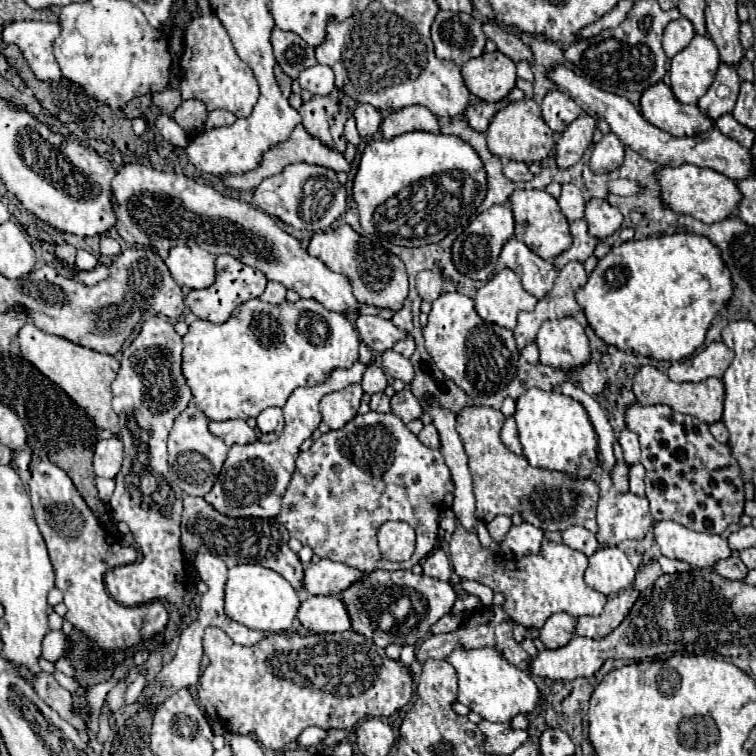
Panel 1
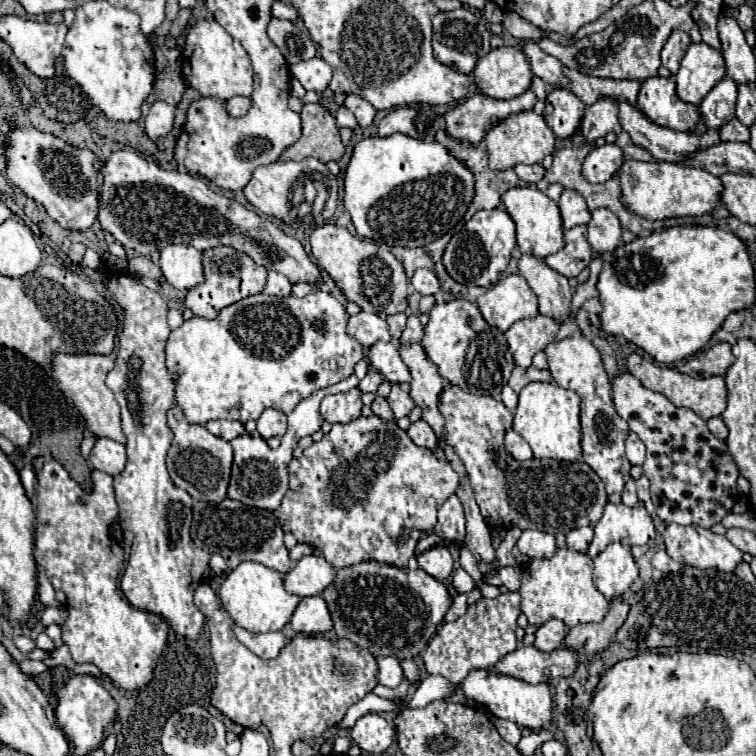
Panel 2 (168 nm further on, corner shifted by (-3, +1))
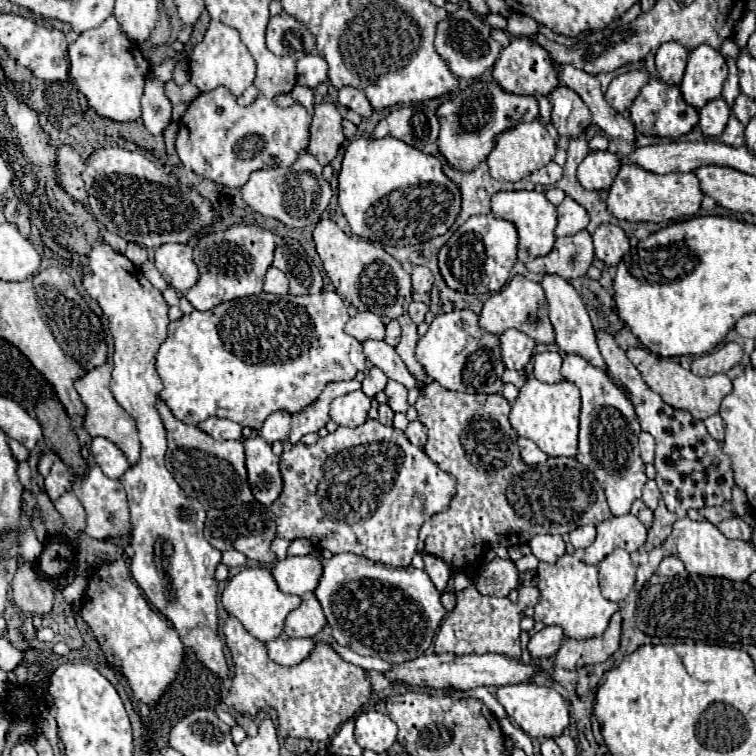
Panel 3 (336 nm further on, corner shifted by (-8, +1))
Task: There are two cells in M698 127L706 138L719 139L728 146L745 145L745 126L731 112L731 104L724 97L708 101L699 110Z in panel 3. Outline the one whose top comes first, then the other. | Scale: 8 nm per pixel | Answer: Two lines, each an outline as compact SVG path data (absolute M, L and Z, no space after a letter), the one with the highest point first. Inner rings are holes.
M716 97L699 110L698 127L706 138L718 139L724 132L731 114L731 104L728 104L724 97Z
M731 114L731 117L724 128L724 132L719 135L719 140L722 143L726 143L728 146L740 147L745 145L745 126L740 123L738 119Z

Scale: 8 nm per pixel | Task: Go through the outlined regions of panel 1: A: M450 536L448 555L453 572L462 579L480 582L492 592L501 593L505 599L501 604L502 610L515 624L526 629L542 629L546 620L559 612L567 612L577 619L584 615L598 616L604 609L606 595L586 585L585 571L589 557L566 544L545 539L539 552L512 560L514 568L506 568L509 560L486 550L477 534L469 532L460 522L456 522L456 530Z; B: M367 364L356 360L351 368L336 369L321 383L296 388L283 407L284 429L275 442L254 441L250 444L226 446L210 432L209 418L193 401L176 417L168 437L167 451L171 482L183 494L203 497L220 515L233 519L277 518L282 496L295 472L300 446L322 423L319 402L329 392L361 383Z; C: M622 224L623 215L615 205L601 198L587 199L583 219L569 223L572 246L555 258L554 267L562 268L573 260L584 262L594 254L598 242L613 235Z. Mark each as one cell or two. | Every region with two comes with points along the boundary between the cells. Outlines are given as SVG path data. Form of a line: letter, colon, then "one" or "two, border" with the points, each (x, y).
A: one
B: two, border (229, 447), (220, 471), (203, 497)
C: two, border (583, 218), (587, 224), (587, 231), (600, 240)

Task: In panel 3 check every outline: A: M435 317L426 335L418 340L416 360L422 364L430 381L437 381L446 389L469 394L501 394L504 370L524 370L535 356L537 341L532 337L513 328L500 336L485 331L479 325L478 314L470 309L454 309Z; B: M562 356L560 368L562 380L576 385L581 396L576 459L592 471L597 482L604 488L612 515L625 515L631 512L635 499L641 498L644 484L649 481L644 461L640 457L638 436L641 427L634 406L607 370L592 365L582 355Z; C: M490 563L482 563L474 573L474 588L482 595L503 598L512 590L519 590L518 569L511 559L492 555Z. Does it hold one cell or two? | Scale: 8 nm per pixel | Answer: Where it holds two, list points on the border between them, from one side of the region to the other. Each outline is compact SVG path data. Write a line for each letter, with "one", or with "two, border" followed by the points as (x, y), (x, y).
A: two, border (499, 336), (502, 360), (507, 368)
B: one
C: one

